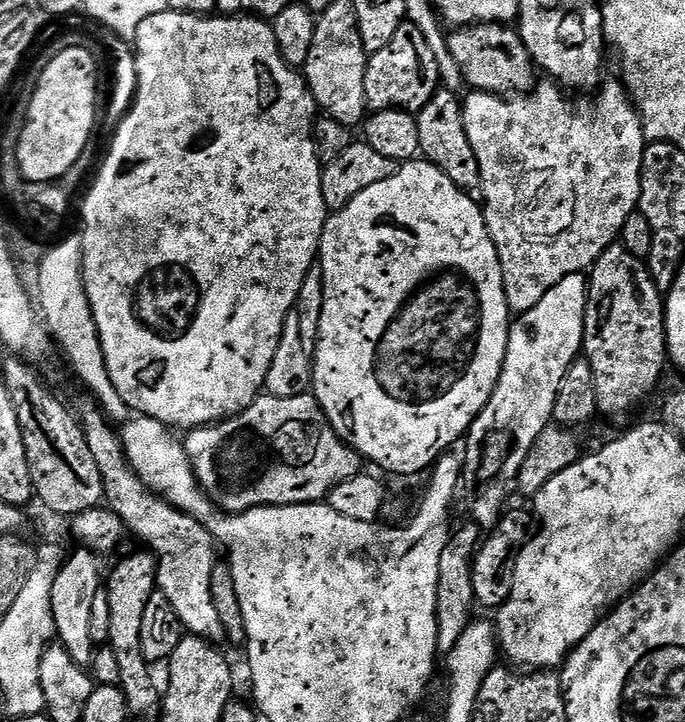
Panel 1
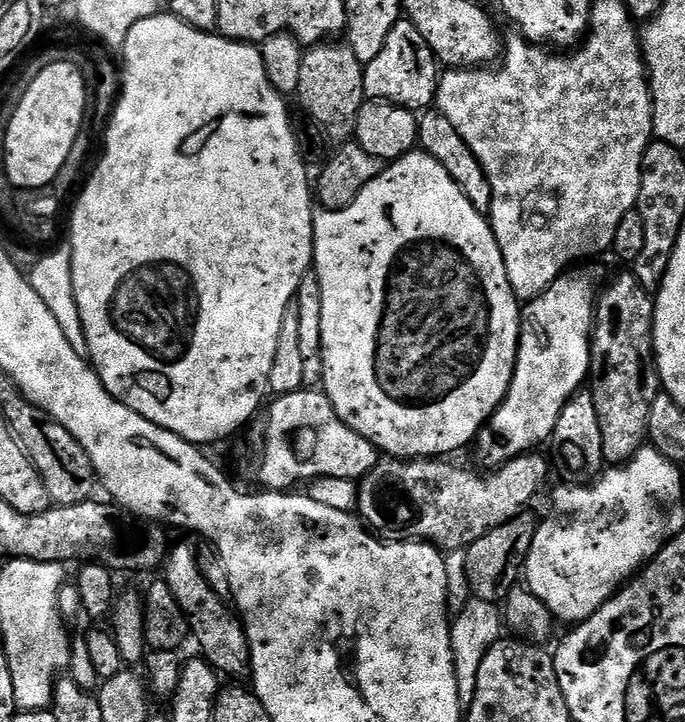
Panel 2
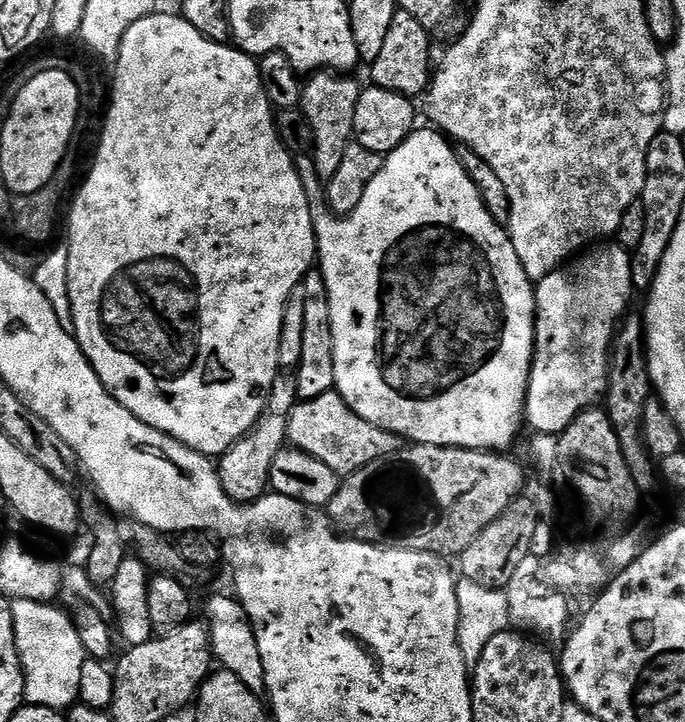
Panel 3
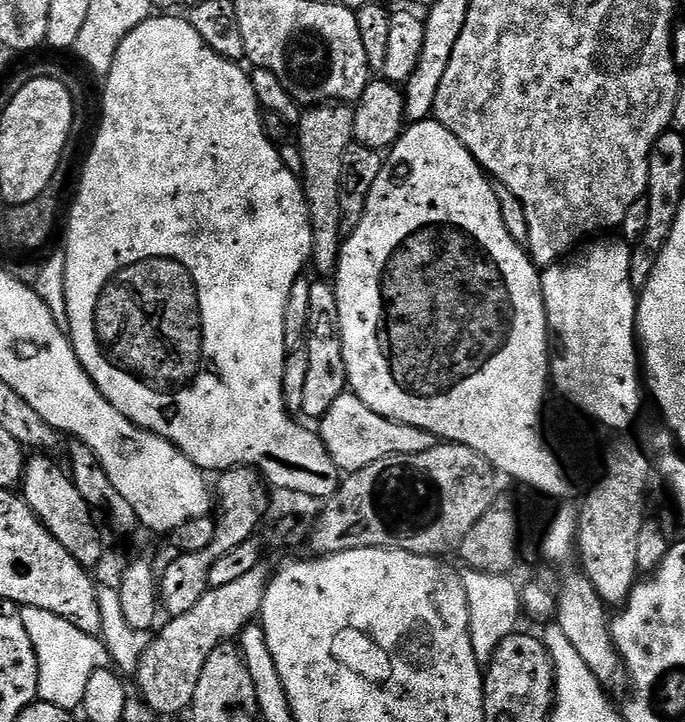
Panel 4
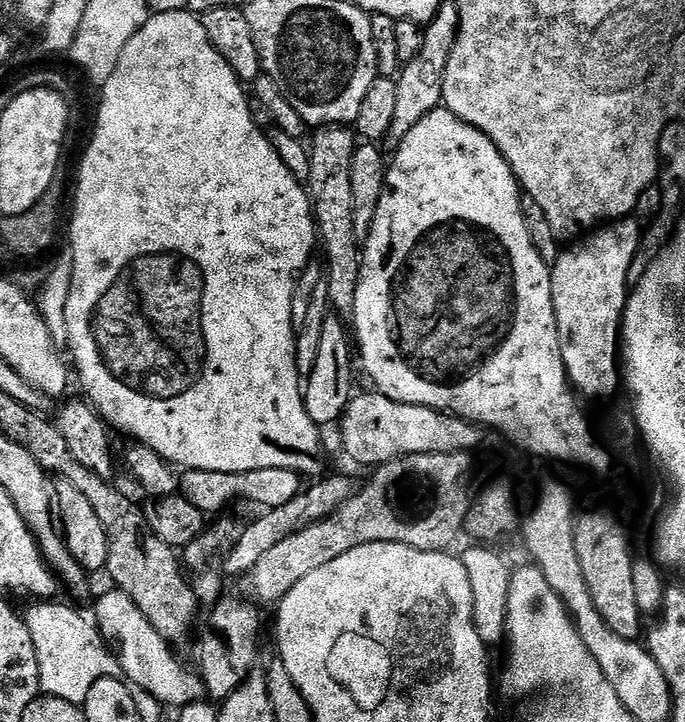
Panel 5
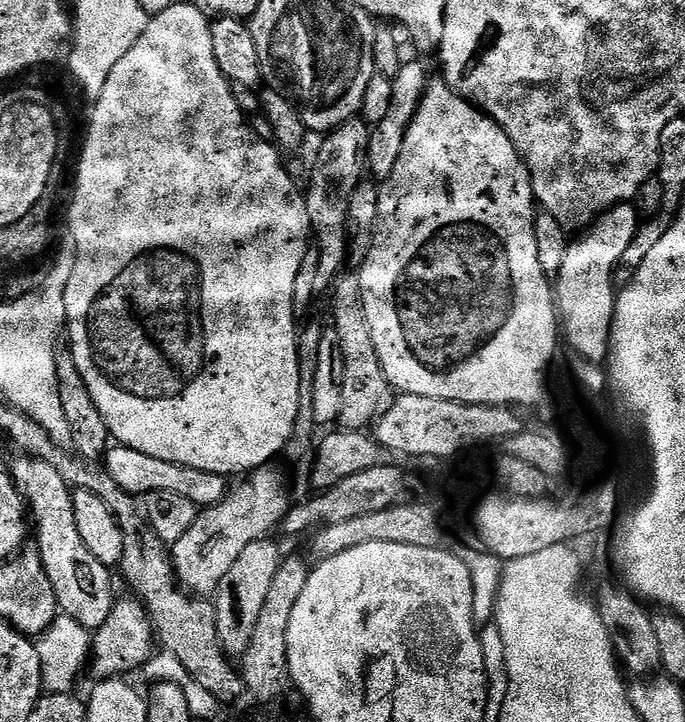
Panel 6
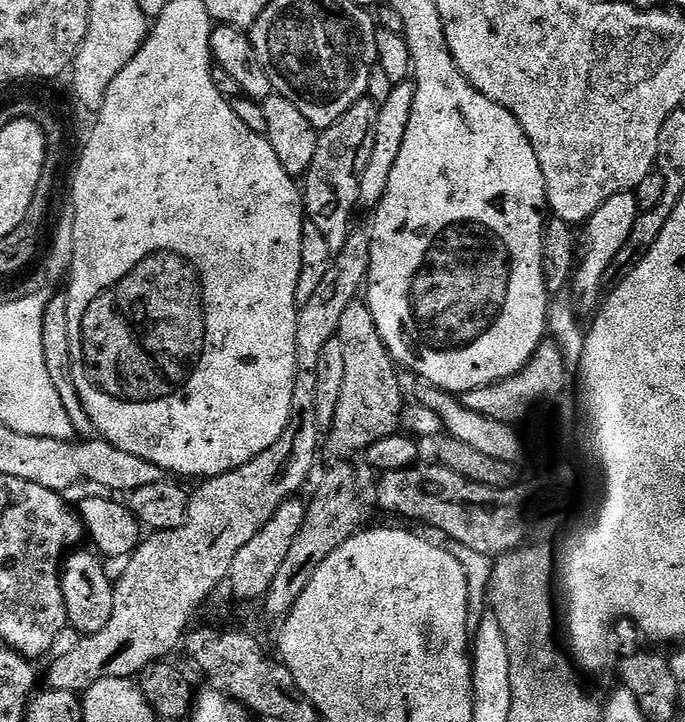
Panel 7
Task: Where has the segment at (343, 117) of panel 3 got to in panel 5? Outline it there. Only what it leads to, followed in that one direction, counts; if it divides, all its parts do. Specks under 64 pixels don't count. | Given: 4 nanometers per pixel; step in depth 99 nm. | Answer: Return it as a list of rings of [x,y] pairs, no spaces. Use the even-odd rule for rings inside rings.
[[[320,126],[313,132],[316,133],[312,136],[312,144],[310,140],[310,151],[306,161],[306,191],[308,199],[312,201],[318,244],[321,249],[324,247],[324,260],[328,263],[326,283],[329,305],[337,313],[348,314],[354,306],[362,259],[354,230],[354,194],[350,190],[350,162],[358,147],[358,137],[348,126]]]

